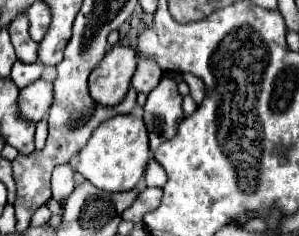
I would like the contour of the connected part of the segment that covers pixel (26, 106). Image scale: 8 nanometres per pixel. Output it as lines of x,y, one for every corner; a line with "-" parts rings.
37,79
35,83
19,91
17,99
19,115
27,121
39,123
41,119
47,117
47,111
51,107
51,95
53,95
53,85
45,79

